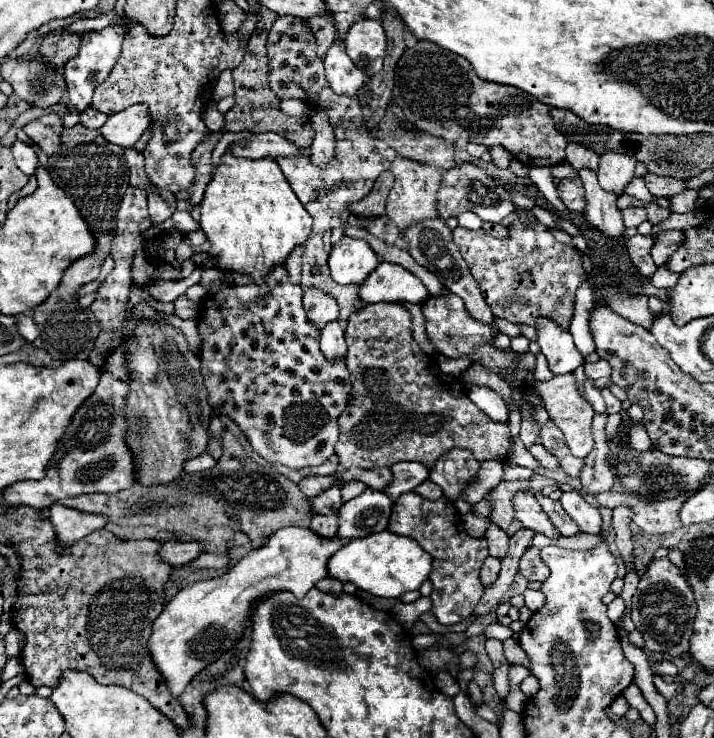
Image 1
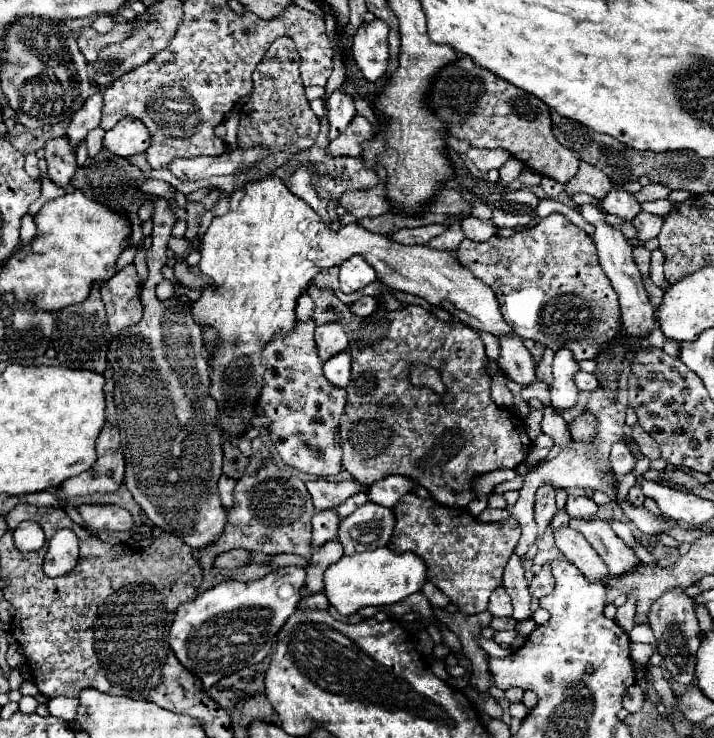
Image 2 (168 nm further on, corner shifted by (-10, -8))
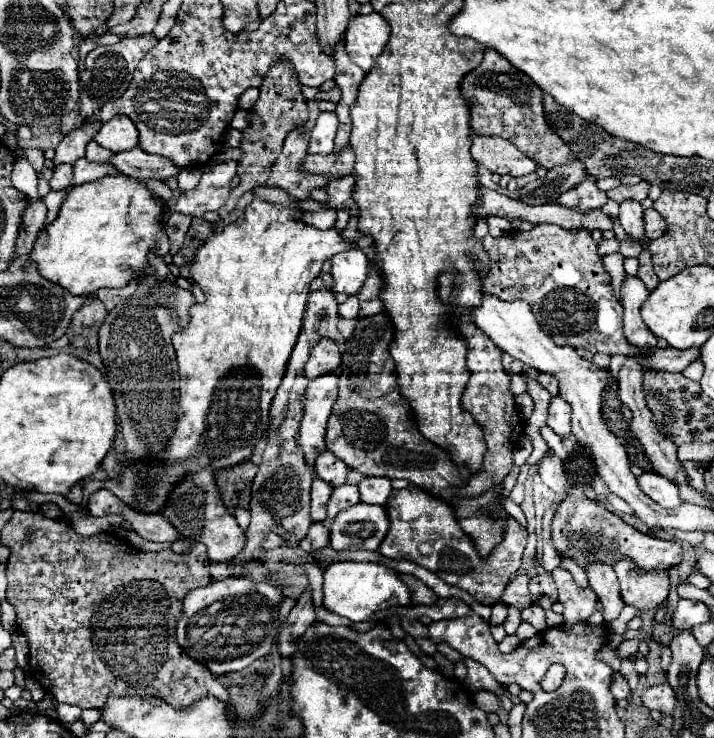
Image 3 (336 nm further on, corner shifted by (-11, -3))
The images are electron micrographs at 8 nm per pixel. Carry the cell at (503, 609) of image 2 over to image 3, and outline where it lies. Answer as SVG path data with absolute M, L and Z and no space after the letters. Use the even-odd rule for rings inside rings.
M508 607L508 617L506 617L506 621L504 621L504 629L506 629L506 633L508 633L508 635L514 635L520 623L522 623L520 611L514 609L514 607Z

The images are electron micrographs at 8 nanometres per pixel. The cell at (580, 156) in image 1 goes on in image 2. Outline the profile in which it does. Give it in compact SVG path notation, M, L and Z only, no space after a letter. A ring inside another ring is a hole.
M581 162L579 164L579 172L565 184L565 192L569 196L577 194L577 192L587 192L591 194L593 198L601 200L607 196L607 192L611 190L611 180L607 178L607 174L603 174L599 168L587 164L587 162Z

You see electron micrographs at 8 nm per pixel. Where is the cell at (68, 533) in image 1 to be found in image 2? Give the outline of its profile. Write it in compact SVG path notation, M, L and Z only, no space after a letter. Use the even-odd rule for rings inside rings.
M79 506L77 508L85 528L99 534L99 532L115 532L115 530L131 530L135 520L131 514L121 506Z

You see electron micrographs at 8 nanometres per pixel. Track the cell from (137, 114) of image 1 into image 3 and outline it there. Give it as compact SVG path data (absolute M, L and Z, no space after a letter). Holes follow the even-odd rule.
M116 115L100 125L94 141L112 153L126 151L138 145L138 129L126 115Z

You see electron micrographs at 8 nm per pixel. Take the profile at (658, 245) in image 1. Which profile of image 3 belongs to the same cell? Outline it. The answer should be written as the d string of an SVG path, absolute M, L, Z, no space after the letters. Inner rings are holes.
M644 249L644 251L640 253L638 261L640 261L640 267L638 267L636 277L640 277L640 279L644 281L646 289L650 289L650 291L652 291L652 289L656 289L656 285L658 285L658 277L656 277L654 267L652 267L652 257L650 257L650 251L648 251L648 249Z

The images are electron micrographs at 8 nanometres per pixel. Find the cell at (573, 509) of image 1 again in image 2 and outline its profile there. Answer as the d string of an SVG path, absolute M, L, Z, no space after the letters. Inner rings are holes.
M567 496L567 512L571 518L589 520L589 518L597 516L597 510L599 510L599 506L587 496Z

